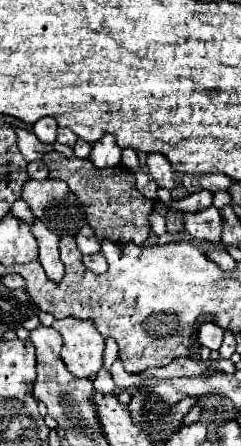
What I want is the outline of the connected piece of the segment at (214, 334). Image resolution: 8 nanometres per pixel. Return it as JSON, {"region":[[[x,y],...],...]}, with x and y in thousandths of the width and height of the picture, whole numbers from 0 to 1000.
{"region":[[[876,722],[842,726],[842,731],[826,735],[826,767],[834,767],[834,776],[867,780],[876,789],[884,789],[884,785],[909,785],[909,776],[917,776],[917,767],[925,767],[925,740],[917,740],[909,731],[876,726]]]}

